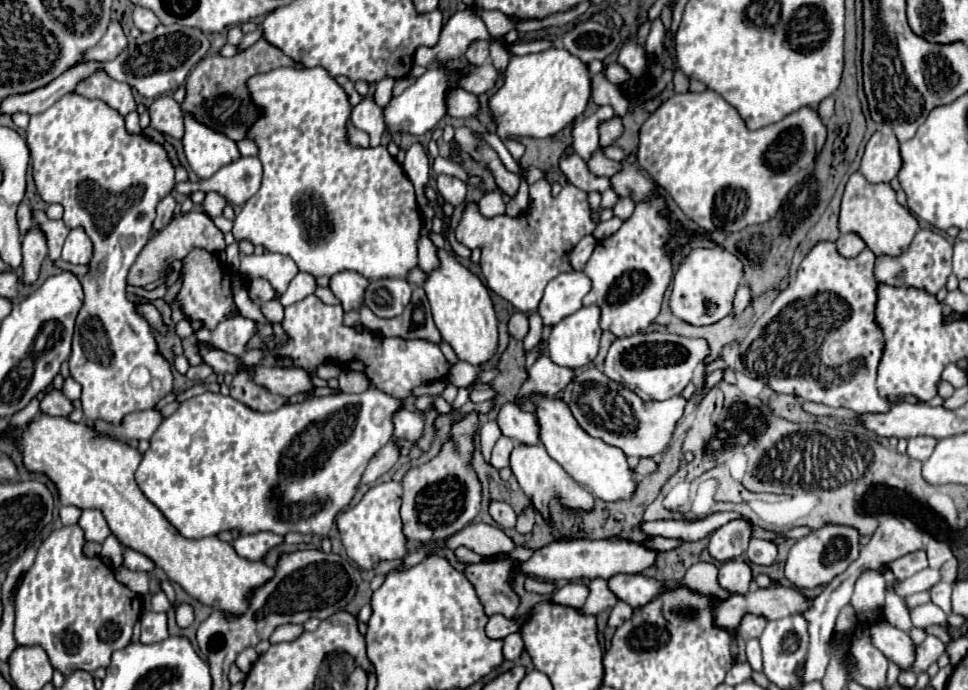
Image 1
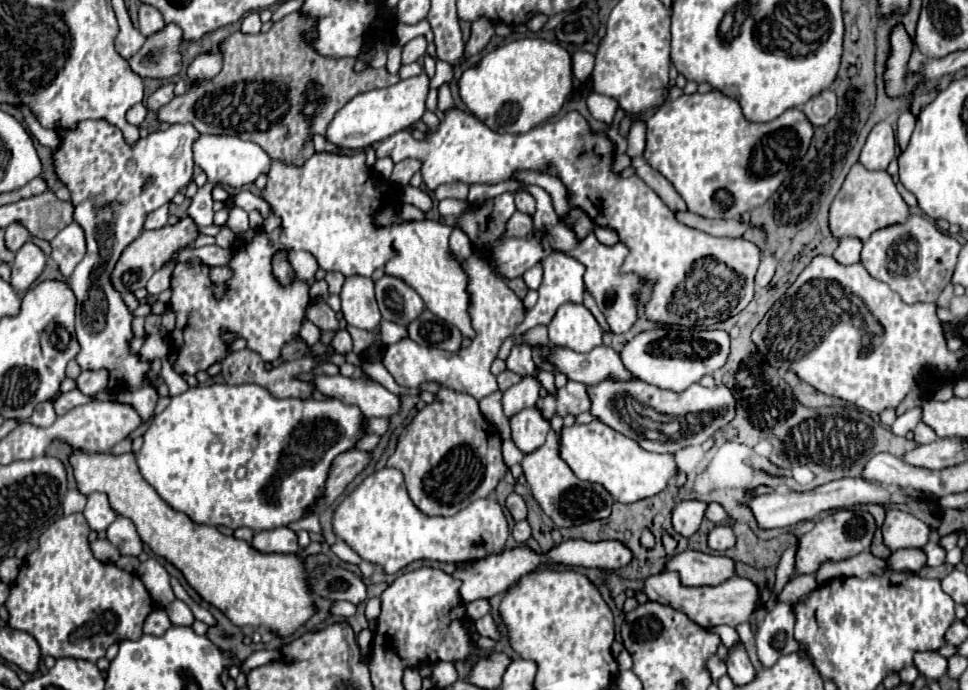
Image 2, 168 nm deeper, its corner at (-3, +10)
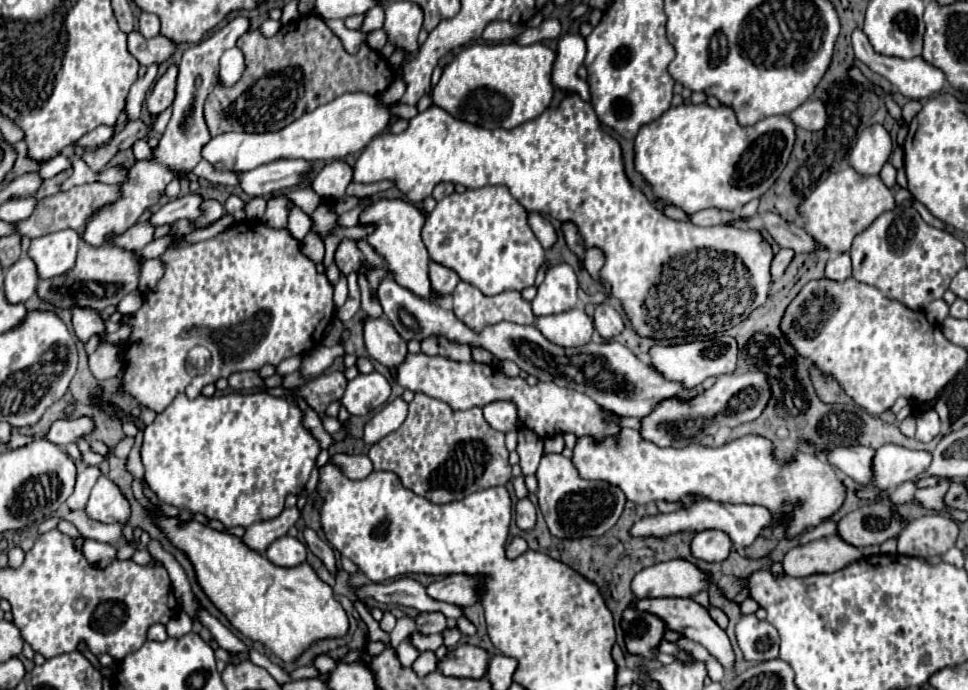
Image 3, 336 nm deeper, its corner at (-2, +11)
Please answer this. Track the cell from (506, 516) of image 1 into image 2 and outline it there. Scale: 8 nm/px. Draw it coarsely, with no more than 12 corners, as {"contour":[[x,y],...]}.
{"contour":[[510,493],[506,507],[514,521],[526,519],[526,503]]}

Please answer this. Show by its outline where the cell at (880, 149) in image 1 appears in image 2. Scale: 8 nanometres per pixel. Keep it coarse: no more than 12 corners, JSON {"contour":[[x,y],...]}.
{"contour":[[888,121],[870,131],[860,153],[866,169],[886,169],[896,157]]}

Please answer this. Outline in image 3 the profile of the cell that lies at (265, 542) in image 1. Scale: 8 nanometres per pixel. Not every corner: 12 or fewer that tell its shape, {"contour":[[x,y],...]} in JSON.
{"contour":[[291,536],[275,540],[265,556],[281,568],[305,562],[307,548]]}

